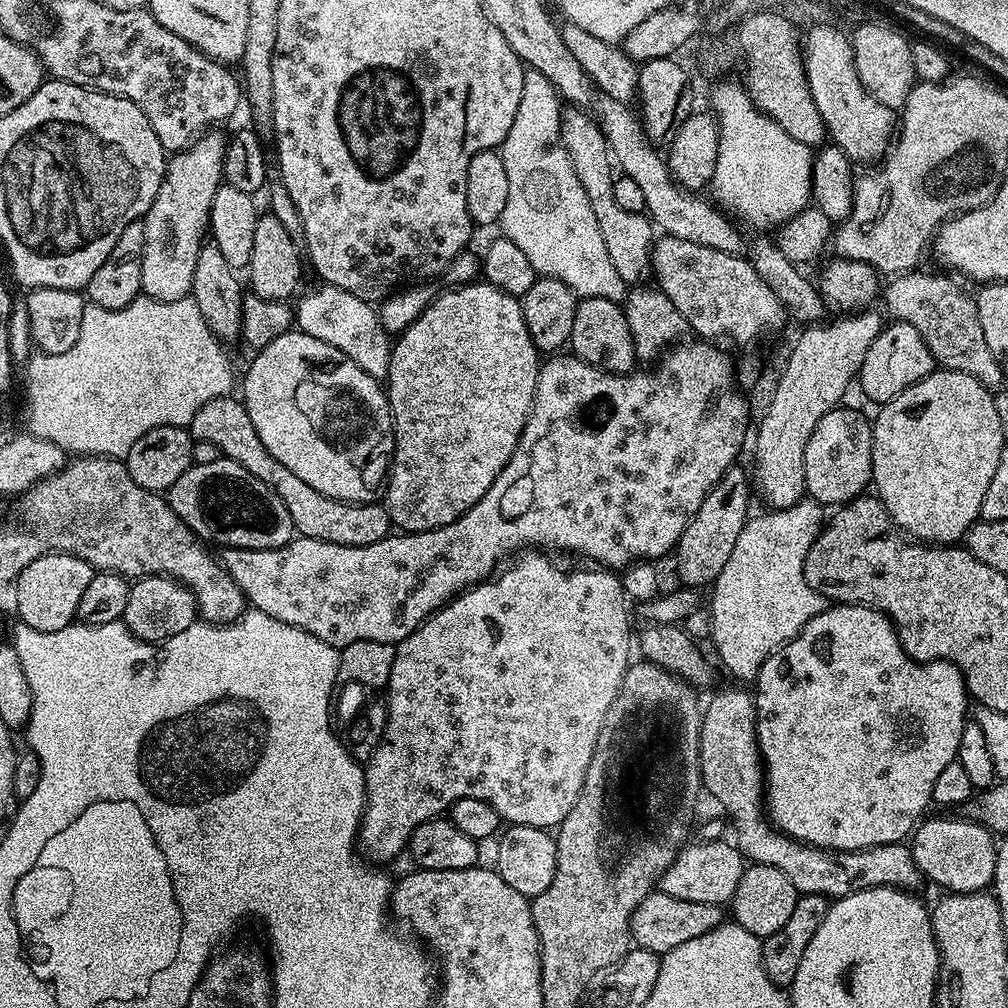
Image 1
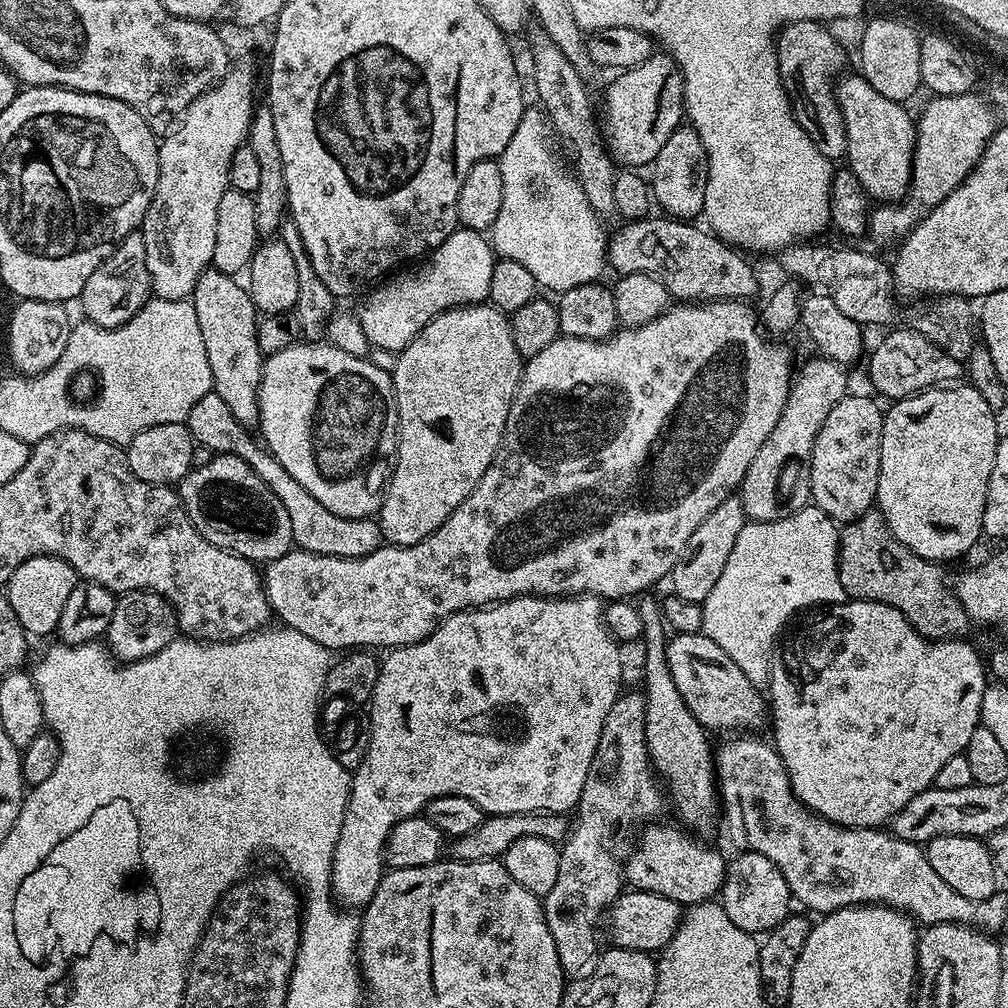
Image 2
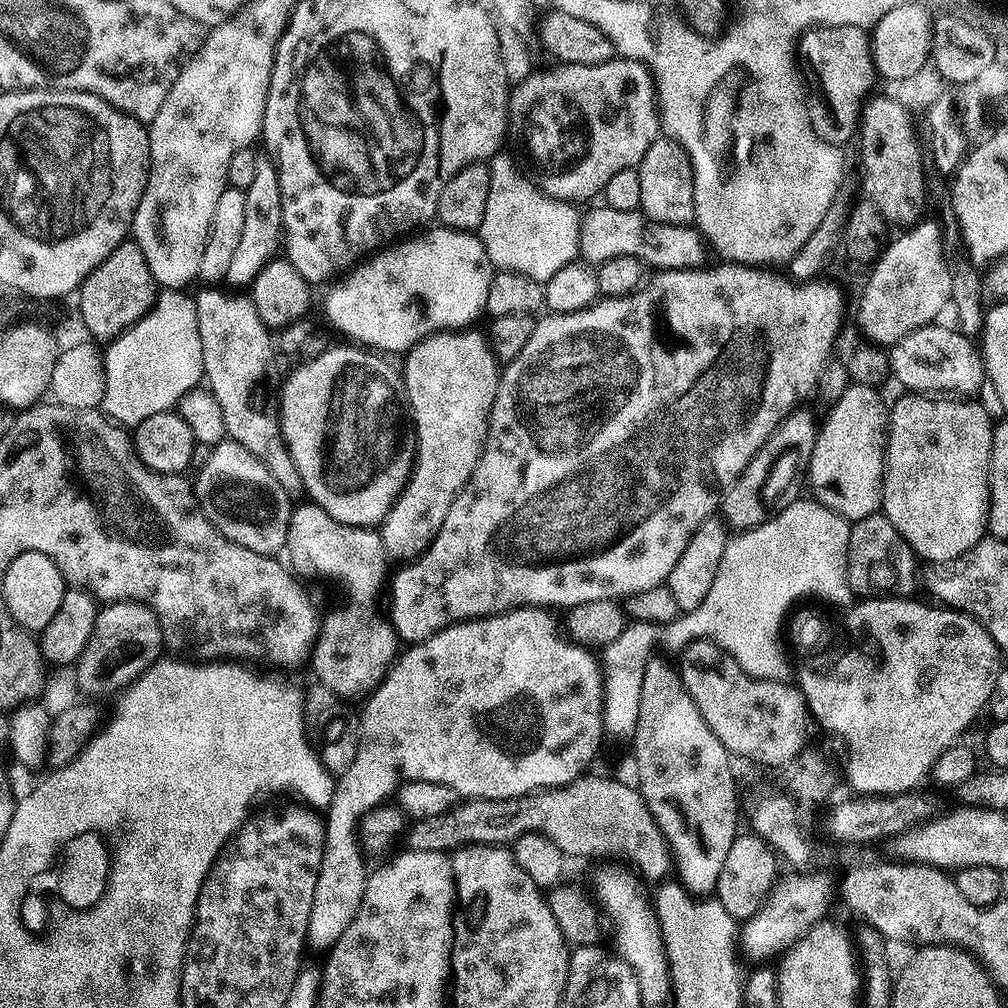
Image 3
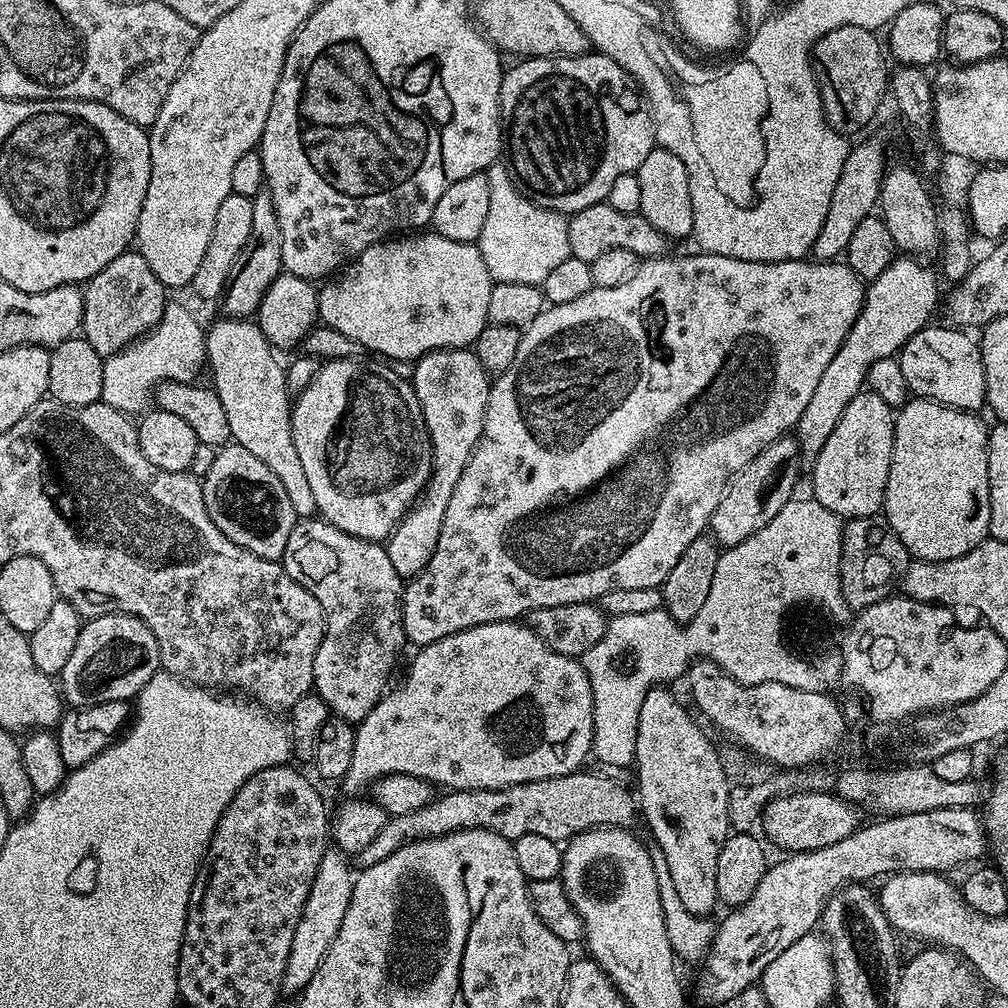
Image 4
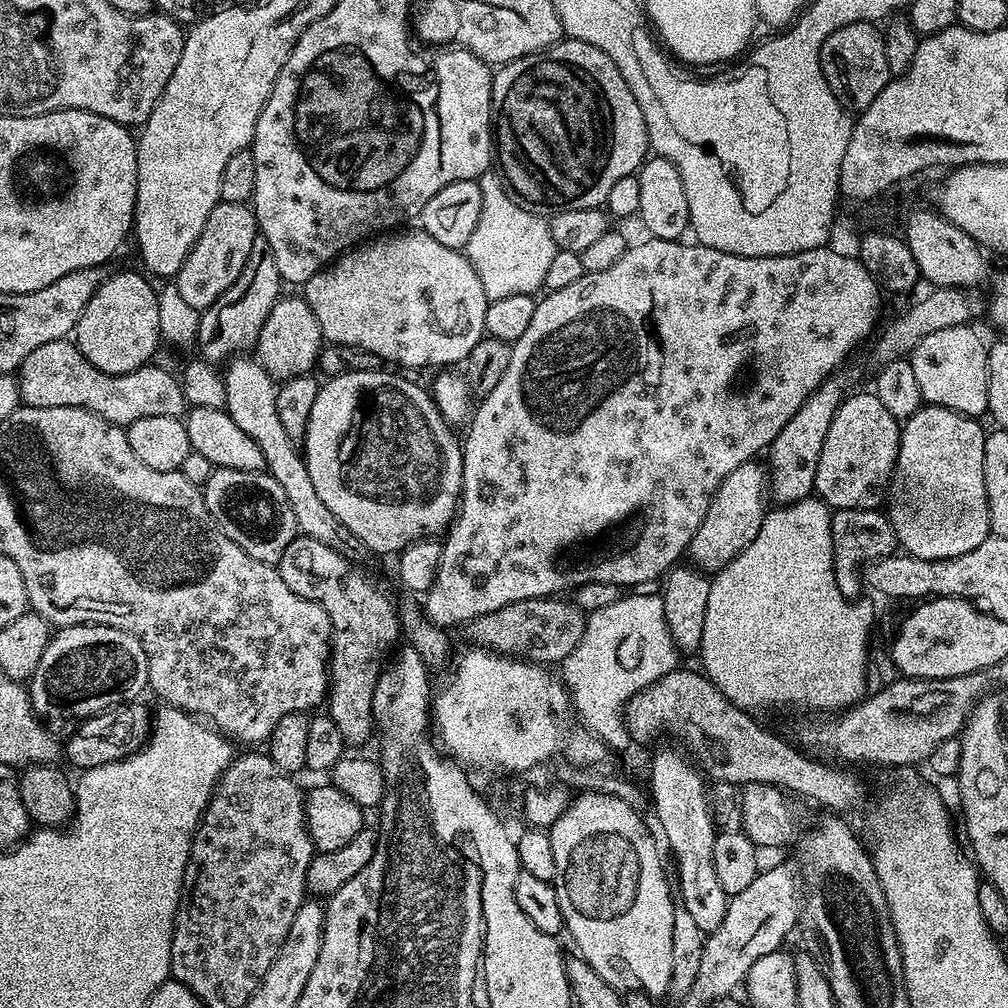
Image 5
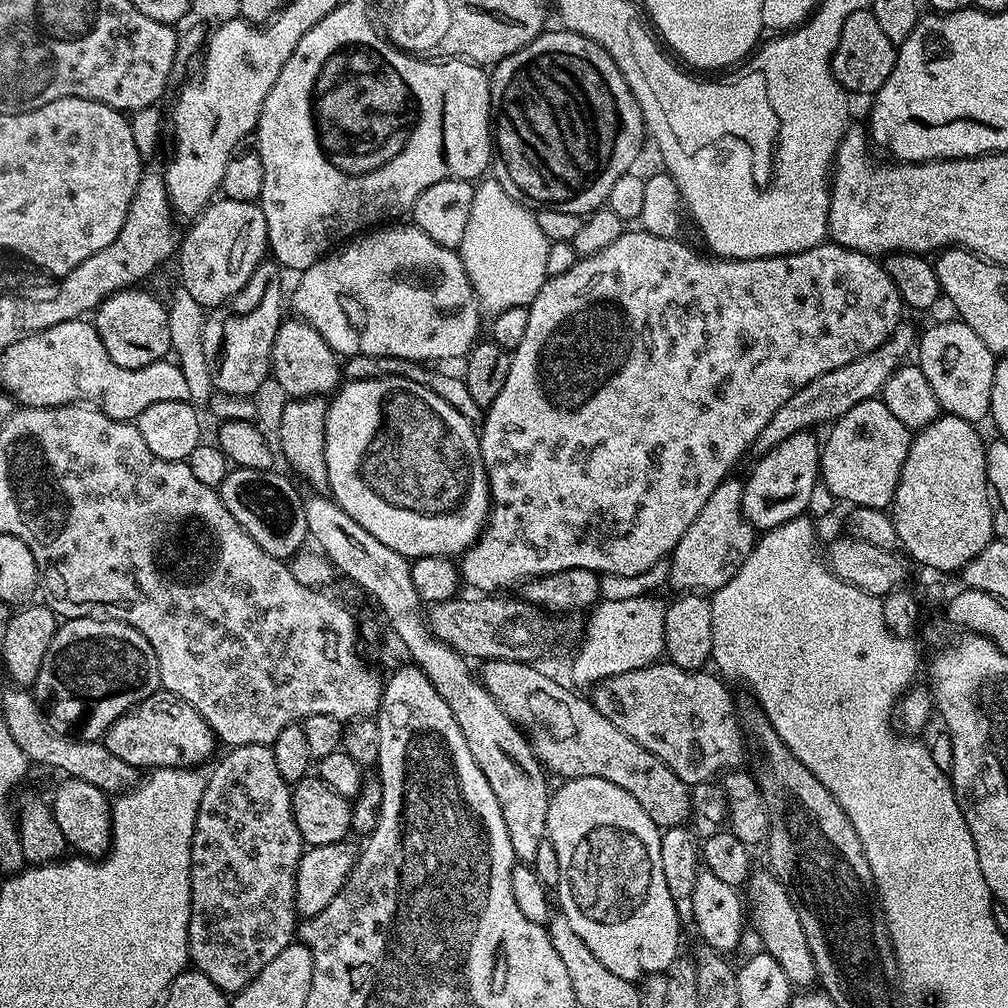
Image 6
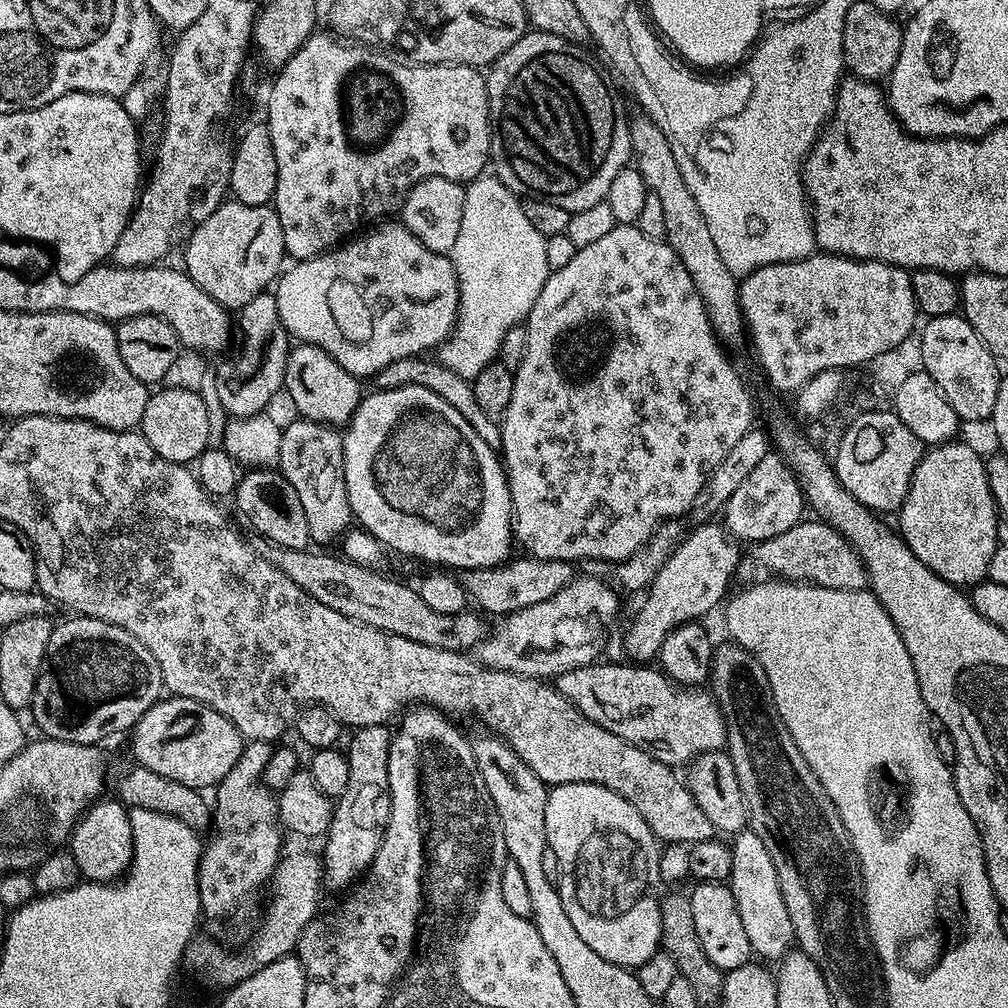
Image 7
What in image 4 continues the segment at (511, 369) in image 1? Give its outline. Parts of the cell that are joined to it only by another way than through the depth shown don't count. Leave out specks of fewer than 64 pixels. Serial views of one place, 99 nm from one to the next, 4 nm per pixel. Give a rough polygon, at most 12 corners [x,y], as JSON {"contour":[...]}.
{"contour":[[437,348],[410,375],[430,434],[426,495],[386,541],[405,582],[434,558],[480,441],[489,372]]}

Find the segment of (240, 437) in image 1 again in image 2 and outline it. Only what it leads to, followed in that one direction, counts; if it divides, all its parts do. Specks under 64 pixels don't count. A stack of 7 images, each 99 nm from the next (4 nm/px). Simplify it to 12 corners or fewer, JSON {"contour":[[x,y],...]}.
{"contour":[[213,390],[190,410],[192,439],[240,456],[290,514],[299,551],[365,556],[375,519],[326,510]]}

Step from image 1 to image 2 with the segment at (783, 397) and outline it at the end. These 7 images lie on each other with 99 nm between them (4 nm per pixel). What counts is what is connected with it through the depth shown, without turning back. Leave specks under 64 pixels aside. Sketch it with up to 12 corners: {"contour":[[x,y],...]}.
{"contour":[[799,365],[738,495],[749,521],[810,503],[814,438],[845,365]]}

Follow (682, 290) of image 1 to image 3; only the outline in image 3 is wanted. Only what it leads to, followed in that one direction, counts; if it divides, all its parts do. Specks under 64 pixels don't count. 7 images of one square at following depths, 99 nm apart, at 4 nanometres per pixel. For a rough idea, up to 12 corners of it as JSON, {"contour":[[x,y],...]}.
{"contour":[[585,211],[580,256],[623,256],[652,270],[699,268],[695,227],[641,211]]}

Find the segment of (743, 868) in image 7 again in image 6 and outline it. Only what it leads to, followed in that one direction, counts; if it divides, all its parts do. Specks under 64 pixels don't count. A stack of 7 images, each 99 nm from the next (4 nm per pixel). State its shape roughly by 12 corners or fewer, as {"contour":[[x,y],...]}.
{"contour":[[771,871],[746,881],[759,947],[793,986],[817,983],[790,894]]}

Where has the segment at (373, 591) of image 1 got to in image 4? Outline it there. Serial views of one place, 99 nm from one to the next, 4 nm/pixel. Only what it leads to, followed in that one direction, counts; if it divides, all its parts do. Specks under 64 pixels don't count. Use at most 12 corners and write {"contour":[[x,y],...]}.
{"contour":[[653,256],[491,381],[409,645],[660,588],[864,305]]}

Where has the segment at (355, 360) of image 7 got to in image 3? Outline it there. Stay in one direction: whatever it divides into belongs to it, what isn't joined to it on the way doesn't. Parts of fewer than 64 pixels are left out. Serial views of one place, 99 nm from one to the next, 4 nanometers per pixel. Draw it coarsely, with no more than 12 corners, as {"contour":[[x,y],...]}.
{"contour":[[432,226],[329,287],[349,341],[404,354],[485,315],[476,232]]}

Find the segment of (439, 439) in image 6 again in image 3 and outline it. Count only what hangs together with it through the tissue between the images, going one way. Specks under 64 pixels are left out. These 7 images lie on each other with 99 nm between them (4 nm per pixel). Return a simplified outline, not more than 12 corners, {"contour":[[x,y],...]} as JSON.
{"contour":[[360,346],[300,364],[280,433],[324,516],[384,523],[414,463],[404,382]]}

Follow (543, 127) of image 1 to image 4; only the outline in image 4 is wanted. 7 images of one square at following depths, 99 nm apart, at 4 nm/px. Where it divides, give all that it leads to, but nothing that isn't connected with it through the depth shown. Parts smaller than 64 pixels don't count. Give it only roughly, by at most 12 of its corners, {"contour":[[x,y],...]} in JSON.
{"contour":[[486,169],[478,247],[496,282],[543,285],[570,254],[568,222],[511,171]]}

